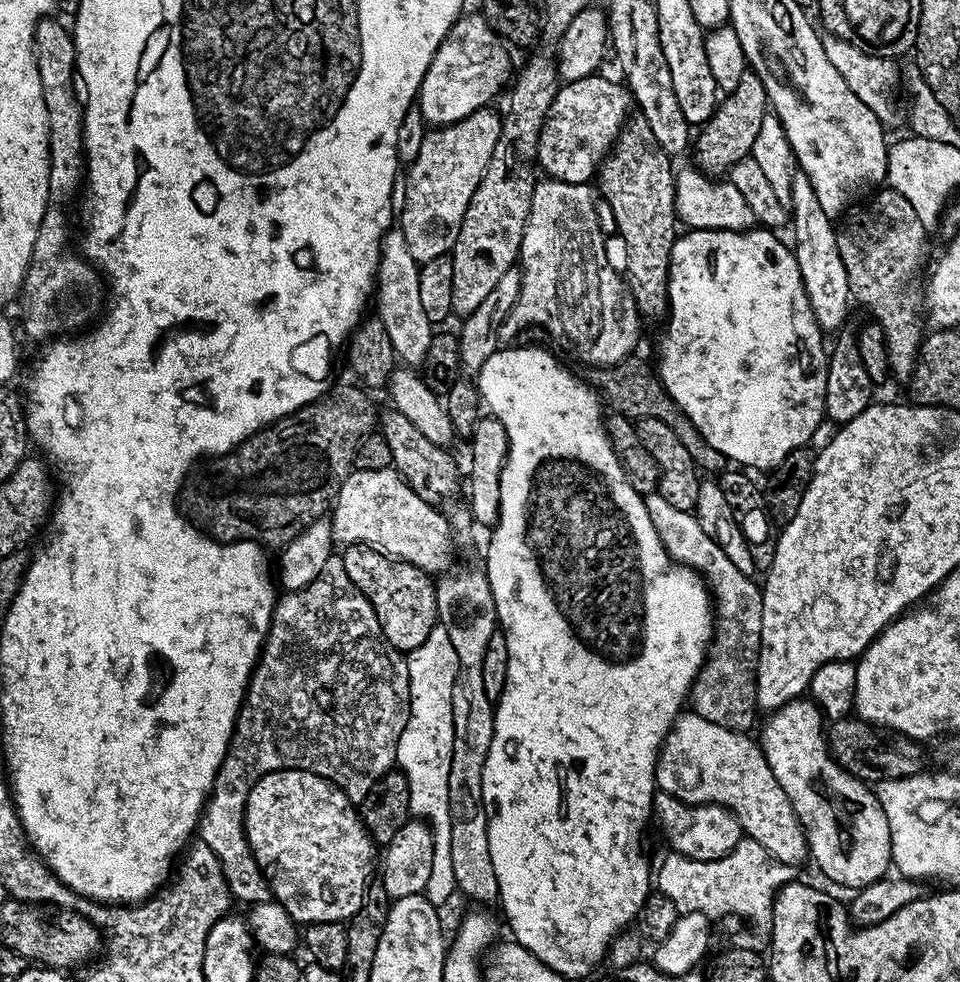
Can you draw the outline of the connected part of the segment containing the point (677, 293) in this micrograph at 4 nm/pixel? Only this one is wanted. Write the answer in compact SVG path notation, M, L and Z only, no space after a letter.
M757 226L746 232L731 232L730 230L702 230L701 228L695 230L688 230L684 233L677 235L674 246L672 247L672 253L670 254L670 266L668 267L668 314L666 317L666 323L668 325L664 328L664 333L660 336L660 364L658 363L658 375L660 381L664 383L664 388L670 394L672 401L679 406L686 414L686 418L690 418L690 422L695 428L700 431L704 443L709 444L718 454L722 454L725 461L731 462L733 465L743 466L745 469L753 470L752 468L764 468L763 470L771 470L777 468L781 462L786 458L786 454L790 454L795 448L805 447L809 443L808 439L816 432L816 427L820 424L820 419L825 419L824 411L824 399L826 398L826 382L827 382L827 370L829 353L824 348L824 339L826 339L825 333L818 326L818 322L814 318L812 313L812 307L808 301L808 295L804 289L804 283L802 282L802 274L798 270L798 262L796 261L795 251L791 247L788 248L779 240L775 231L769 230L763 226Z

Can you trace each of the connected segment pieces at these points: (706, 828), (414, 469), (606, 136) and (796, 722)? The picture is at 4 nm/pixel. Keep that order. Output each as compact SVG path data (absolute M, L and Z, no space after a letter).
M657 791L652 797L655 819L660 819L660 828L668 839L673 853L686 859L714 860L729 855L742 839L738 818L728 808L717 804L687 804L670 794Z
M388 410L388 413L381 415L378 420L378 432L384 436L386 443L390 446L392 465L399 472L401 478L428 504L439 505L440 500L448 502L460 488L460 468L456 465L454 457L448 453L449 449L443 444L430 442L426 434L418 431L418 426L406 418L406 414L395 410Z
M595 74L565 83L556 92L548 116L540 131L538 164L543 175L571 184L588 184L597 175L620 130L629 119L634 101L623 83L615 84L602 74Z
M797 698L775 709L769 716L772 717L765 722L758 735L758 743L770 770L774 770L774 778L778 778L778 786L786 790L786 798L790 798L790 806L794 806L796 817L804 827L811 863L820 867L826 879L851 890L859 890L876 880L885 879L892 864L892 847L890 826L879 795L873 789L871 792L865 781L854 778L854 774L836 763L828 746L826 720L819 707L811 699Z

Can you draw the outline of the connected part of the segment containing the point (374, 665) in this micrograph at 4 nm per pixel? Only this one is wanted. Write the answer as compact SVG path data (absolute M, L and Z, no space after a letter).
M342 562L337 563L336 568L335 566L324 568L322 574L318 574L310 582L310 586L297 592L281 595L276 601L276 606L272 610L272 621L268 627L268 636L264 639L264 647L260 649L260 659L256 662L256 669L252 672L252 677L248 679L248 691L244 693L244 701L240 704L240 713L236 716L236 726L232 729L232 739L228 742L222 766L216 772L216 781L212 784L212 791L202 813L202 823L198 828L199 839L207 848L214 850L214 854L220 859L220 873L232 891L233 901L240 903L241 900L244 906L251 906L264 904L267 900L272 899L272 890L268 887L263 870L260 869L258 862L252 856L248 839L244 833L244 807L248 801L250 790L263 776L283 768L306 770L326 778L332 784L337 784L353 802L359 802L366 798L366 794L370 793L371 788L396 764L398 738L402 738L402 730L406 730L406 722L408 721L408 687L410 686L408 661L405 653L390 646L385 638L376 640L376 636L370 634L372 632L368 628L370 624L380 624L374 606L370 606L370 602L360 593L358 586L354 586L354 582L350 582L350 574L346 574L346 566Z

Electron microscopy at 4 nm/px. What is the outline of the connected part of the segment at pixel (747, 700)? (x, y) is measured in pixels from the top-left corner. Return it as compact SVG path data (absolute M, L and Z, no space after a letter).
M659 492L649 495L646 503L650 520L669 556L675 563L692 567L702 575L713 601L713 639L700 674L692 684L691 709L708 722L747 733L752 730L758 713L756 670L761 654L763 589L753 577L738 570L722 548L699 526L695 513L675 509Z

